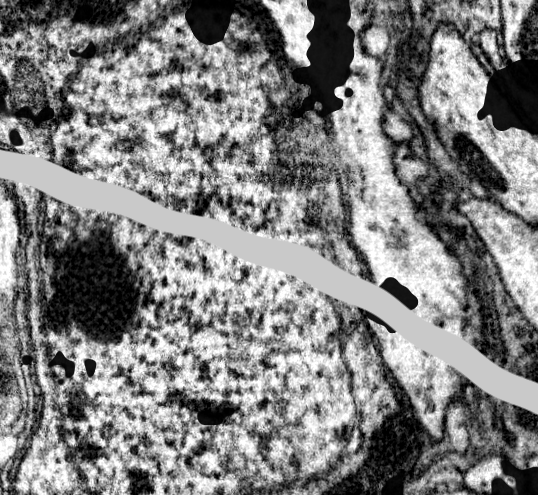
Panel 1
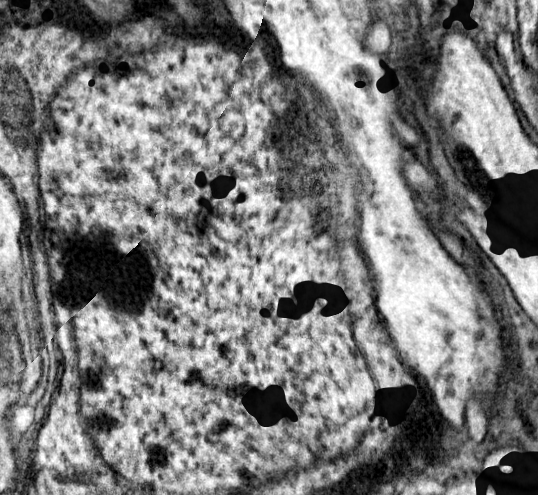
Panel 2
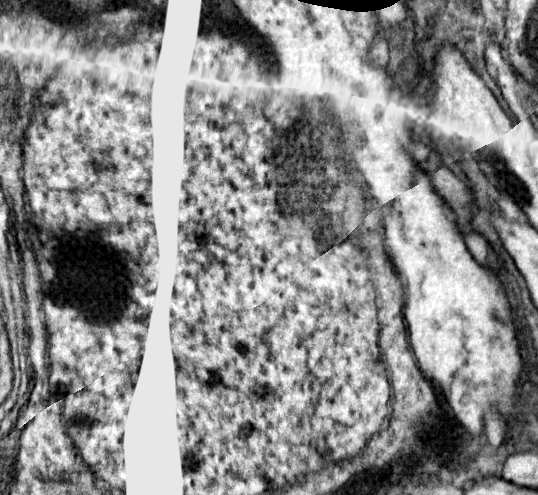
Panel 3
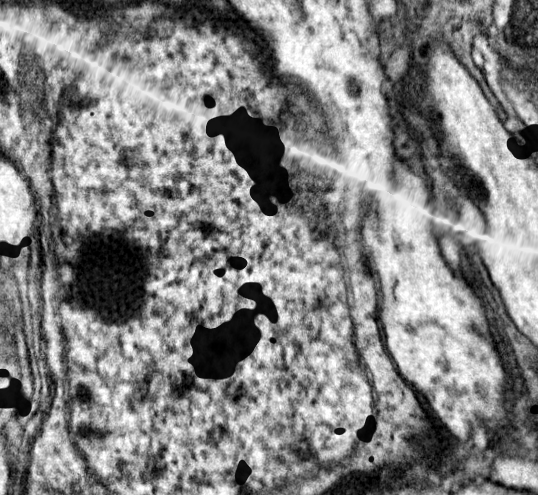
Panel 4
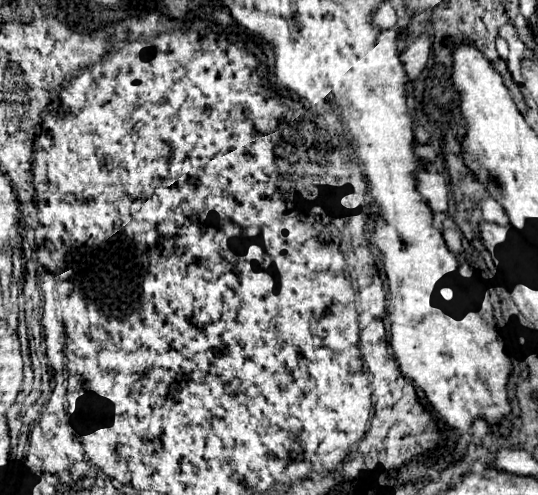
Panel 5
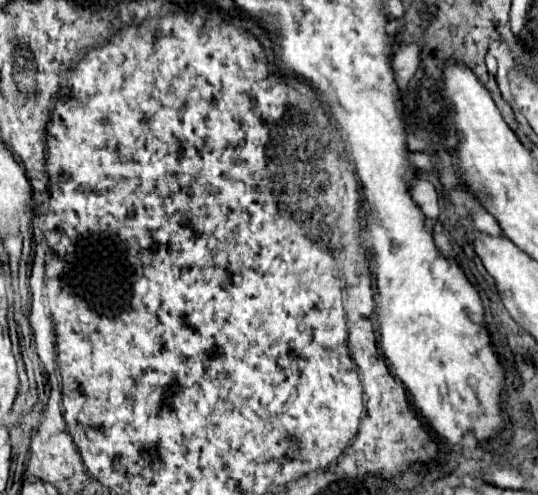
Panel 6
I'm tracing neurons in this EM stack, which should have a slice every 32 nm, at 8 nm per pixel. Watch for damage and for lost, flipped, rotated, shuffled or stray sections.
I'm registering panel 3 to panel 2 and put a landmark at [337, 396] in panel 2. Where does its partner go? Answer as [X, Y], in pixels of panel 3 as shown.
[350, 399]

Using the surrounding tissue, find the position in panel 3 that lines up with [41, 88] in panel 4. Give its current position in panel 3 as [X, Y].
[13, 88]

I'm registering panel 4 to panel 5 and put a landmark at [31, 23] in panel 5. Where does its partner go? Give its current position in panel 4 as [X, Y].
[28, 3]

